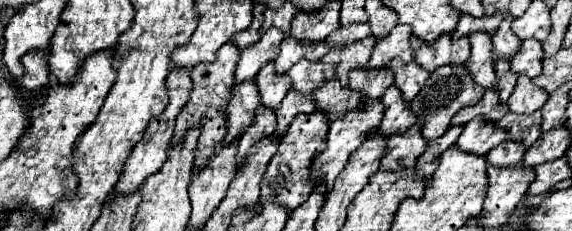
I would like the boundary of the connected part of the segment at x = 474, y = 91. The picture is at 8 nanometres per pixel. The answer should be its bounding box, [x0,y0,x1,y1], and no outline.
[411,65,485,141]

